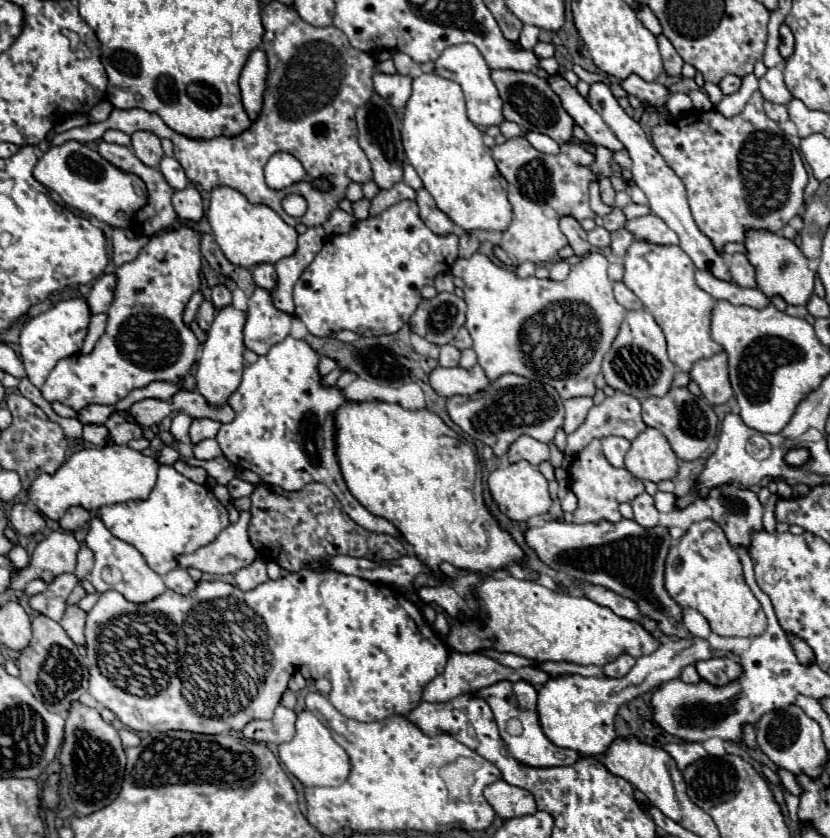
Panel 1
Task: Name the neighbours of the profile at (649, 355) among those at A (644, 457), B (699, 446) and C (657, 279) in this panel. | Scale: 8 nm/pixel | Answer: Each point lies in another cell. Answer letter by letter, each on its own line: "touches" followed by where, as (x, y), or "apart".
A: apart
B: touches (657, 396)
C: touches (664, 338)

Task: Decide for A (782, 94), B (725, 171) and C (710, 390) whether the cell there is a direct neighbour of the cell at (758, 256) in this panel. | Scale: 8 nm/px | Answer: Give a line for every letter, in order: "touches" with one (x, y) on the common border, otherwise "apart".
A: apart
B: touches (757, 228)
C: apart

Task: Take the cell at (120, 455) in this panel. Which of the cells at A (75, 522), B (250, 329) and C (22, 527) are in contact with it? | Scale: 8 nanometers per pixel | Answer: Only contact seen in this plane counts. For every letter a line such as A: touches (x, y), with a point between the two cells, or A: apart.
A: touches (77, 506)
B: apart
C: touches (36, 509)

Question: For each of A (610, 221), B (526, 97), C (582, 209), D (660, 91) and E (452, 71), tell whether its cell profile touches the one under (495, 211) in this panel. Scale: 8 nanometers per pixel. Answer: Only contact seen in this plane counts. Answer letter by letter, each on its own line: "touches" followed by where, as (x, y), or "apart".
A: apart
B: apart
C: touches (506, 189)
D: apart
E: touches (463, 96)

